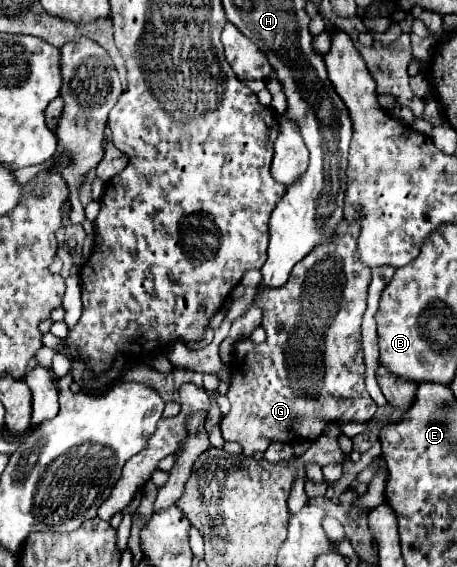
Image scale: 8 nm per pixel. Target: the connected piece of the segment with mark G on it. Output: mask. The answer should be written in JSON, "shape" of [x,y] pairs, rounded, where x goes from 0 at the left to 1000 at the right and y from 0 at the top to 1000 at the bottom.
{"shape":[[[744,392],[735,420],[687,437],[661,455],[635,480],[635,490],[613,508],[573,508],[560,519],[560,536],[578,547],[573,578],[582,582],[582,603],[556,607],[525,600],[512,607],[508,628],[508,674],[503,674],[503,727],[486,737],[481,758],[495,780],[521,780],[534,804],[582,797],[600,780],[648,783],[652,776],[691,776],[709,755],[713,737],[700,730],[718,723],[718,713],[740,709],[740,741],[801,744],[823,727],[818,705],[796,684],[796,642],[788,614],[788,571],[801,550],[801,519],[810,476],[779,451],[779,416],[788,402],[779,395]]]}

